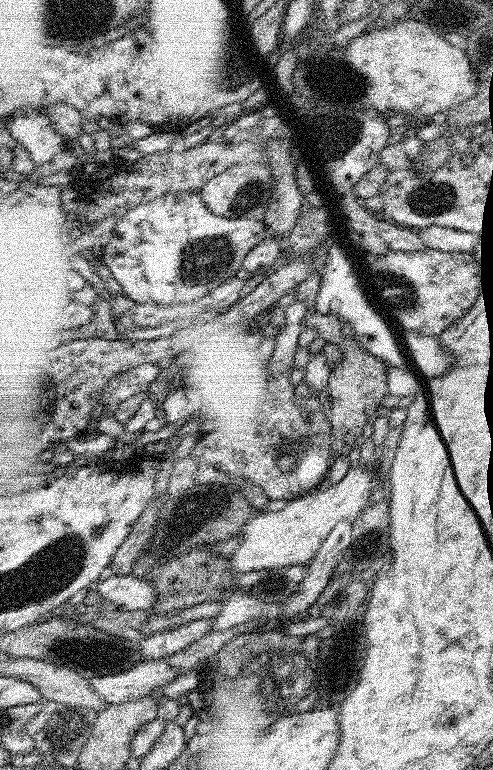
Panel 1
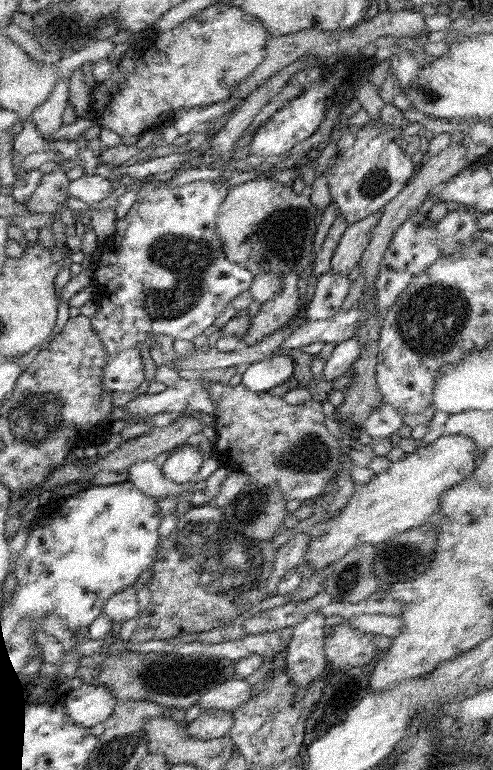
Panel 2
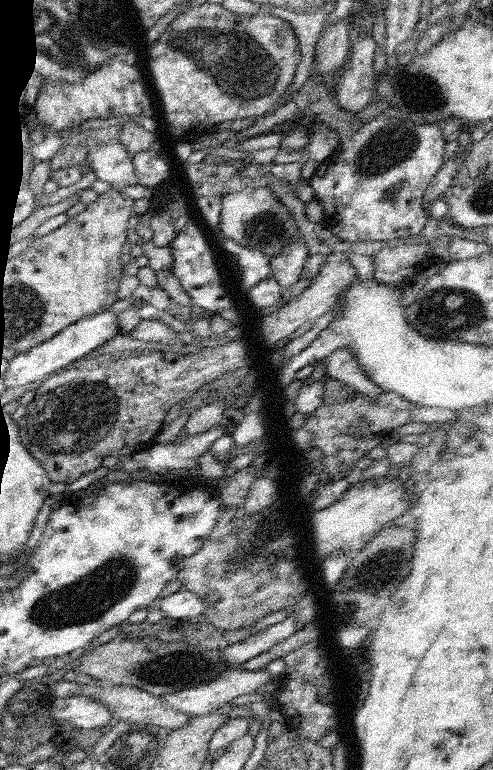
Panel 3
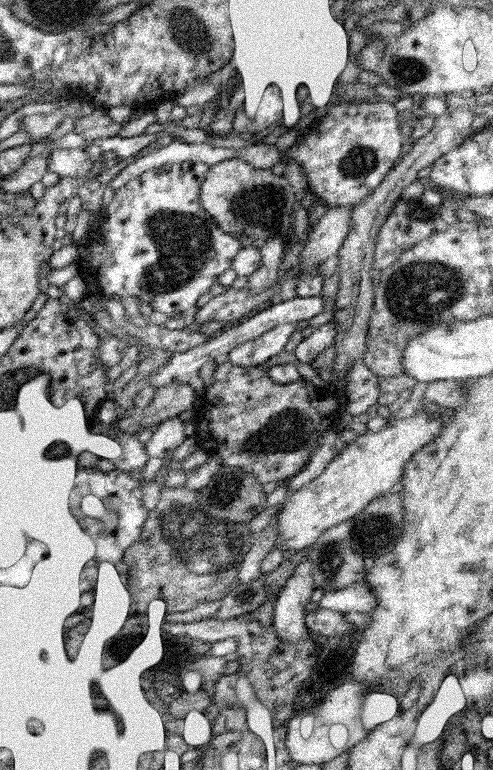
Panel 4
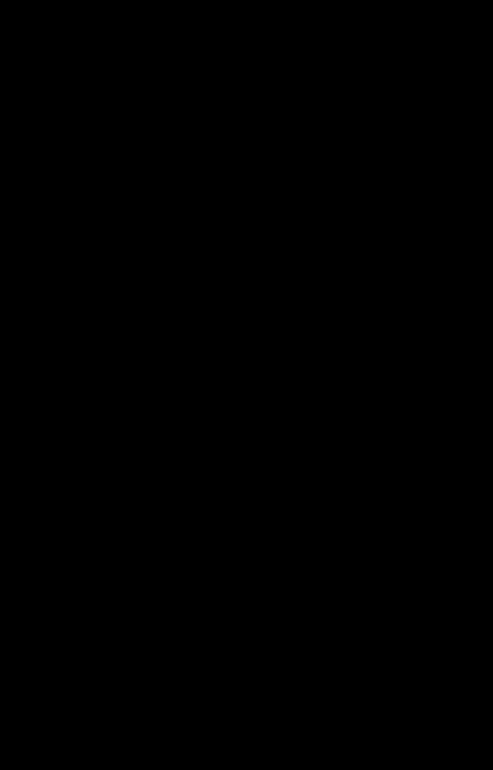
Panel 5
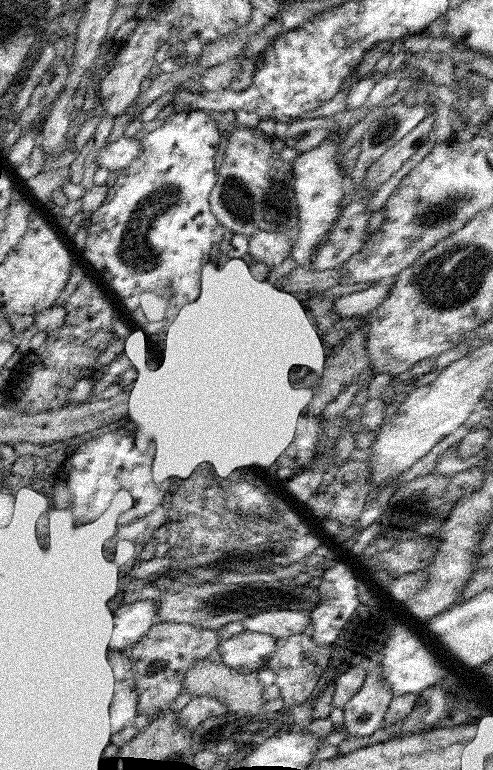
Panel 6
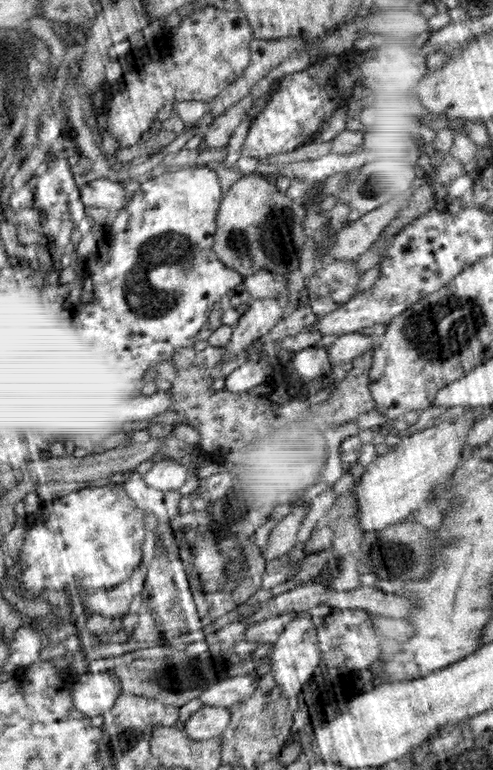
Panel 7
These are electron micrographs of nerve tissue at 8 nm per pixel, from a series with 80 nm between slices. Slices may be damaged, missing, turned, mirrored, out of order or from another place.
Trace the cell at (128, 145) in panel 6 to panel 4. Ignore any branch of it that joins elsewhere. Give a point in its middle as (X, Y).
(65, 162)

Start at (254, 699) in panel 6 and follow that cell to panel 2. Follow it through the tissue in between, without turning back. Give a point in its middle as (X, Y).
(165, 737)

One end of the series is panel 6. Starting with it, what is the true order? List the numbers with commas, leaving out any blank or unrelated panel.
6, 7, 2, 4, 3, 1

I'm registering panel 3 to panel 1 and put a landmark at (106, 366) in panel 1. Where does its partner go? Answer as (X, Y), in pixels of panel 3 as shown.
(173, 381)

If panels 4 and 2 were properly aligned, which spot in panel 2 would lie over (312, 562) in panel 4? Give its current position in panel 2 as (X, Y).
(332, 586)

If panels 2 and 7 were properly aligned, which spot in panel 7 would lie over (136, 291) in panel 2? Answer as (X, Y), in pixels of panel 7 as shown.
(132, 291)

